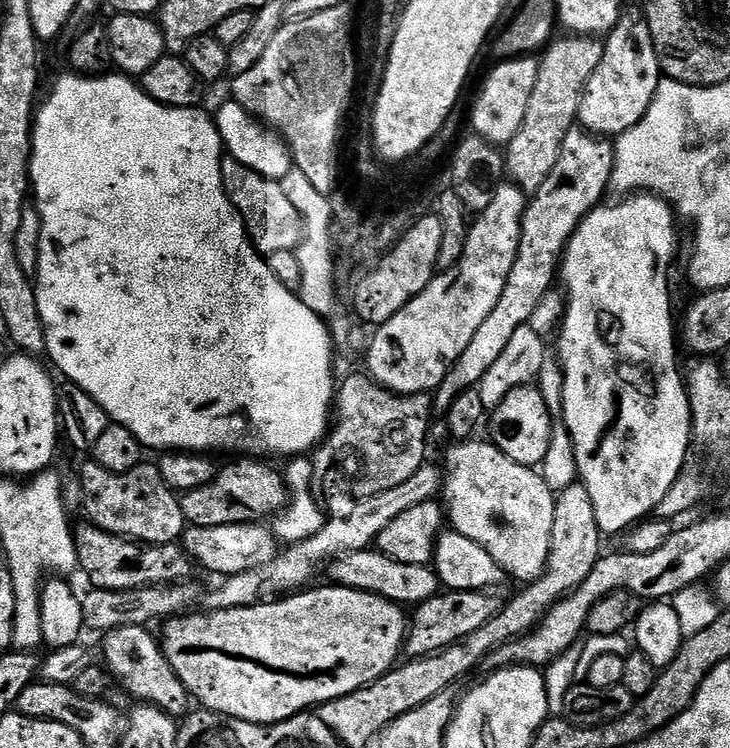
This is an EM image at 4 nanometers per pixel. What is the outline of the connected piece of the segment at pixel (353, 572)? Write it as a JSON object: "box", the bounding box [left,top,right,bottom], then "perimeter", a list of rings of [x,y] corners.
{"box":[326,550,442,606],"perimeter":[[[379,550],[351,552],[327,565],[326,573],[333,585],[353,588],[363,592],[373,592],[392,603],[401,606],[419,606],[441,591],[442,585],[435,571],[428,564],[407,564],[398,562]]]}

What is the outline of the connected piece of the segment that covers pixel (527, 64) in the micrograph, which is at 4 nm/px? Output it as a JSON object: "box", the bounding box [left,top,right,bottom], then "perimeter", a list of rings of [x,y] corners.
{"box":[472,58,539,146],"perimeter":[[[515,58],[497,63],[497,68],[484,80],[476,105],[472,108],[472,128],[477,137],[491,145],[506,146],[522,130],[522,118],[526,118],[526,106],[530,106],[530,94],[534,94],[534,82],[538,82],[539,59]]]}

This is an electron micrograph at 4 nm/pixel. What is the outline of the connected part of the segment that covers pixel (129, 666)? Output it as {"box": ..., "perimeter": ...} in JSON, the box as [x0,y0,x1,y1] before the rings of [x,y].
{"box":[103,625,190,718],"perimeter":[[[145,625],[118,626],[114,630],[103,633],[104,660],[103,667],[107,668],[113,677],[116,676],[124,683],[124,688],[140,704],[152,704],[162,710],[167,716],[183,718],[190,711],[190,697],[186,687],[174,674],[174,666],[164,657],[162,644],[148,633]]]}

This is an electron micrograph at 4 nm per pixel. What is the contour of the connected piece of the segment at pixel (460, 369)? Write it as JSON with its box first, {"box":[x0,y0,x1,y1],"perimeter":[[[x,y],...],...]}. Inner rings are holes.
{"box":[434,126,616,413],"perimeter":[[[579,126],[572,127],[566,138],[562,138],[562,150],[558,154],[558,162],[554,162],[554,170],[550,170],[546,182],[531,193],[524,209],[524,221],[520,223],[520,245],[514,266],[510,266],[510,278],[506,278],[502,298],[498,298],[486,322],[482,322],[474,338],[470,338],[470,346],[462,350],[446,378],[442,378],[436,387],[434,408],[437,413],[447,413],[458,394],[479,385],[486,370],[490,370],[490,366],[498,362],[502,350],[506,350],[512,335],[527,325],[530,314],[538,310],[542,298],[553,291],[555,284],[552,283],[557,283],[560,261],[569,238],[575,234],[581,220],[605,199],[604,191],[609,191],[615,157],[616,149],[611,139],[585,132]]]}

